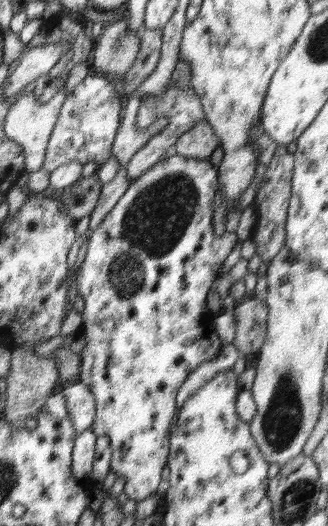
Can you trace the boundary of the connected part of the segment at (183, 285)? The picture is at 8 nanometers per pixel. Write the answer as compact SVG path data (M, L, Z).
M171 153L169 159L160 161L148 172L141 174L141 177L133 180L129 188L125 190L125 194L119 198L119 202L111 208L111 212L105 216L97 229L93 230L85 259L76 274L78 295L85 303L85 310L78 315L81 319L79 327L81 333L84 334L84 340L86 340L84 342L86 345L80 352L81 368L78 381L89 387L95 397L96 404L96 413L90 428L97 437L103 435L109 437L111 449L113 449L110 472L115 472L119 478L124 478L123 492L127 494L129 499L137 502L151 496L161 482L161 470L167 464L167 456L170 453L170 432L167 432L167 430L171 426L173 416L179 413L177 406L175 406L177 388L200 364L215 360L221 354L222 345L216 339L215 332L209 330L210 321L206 320L212 319L209 310L209 294L213 294L213 290L217 290L219 269L239 240L236 232L226 232L223 236L215 234L215 224L212 222L212 218L213 213L215 213L216 194L219 190L217 178L218 172L211 162L197 160L197 158L185 158L176 153Z

